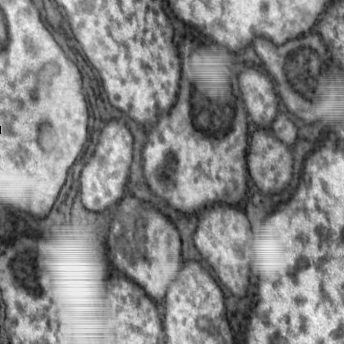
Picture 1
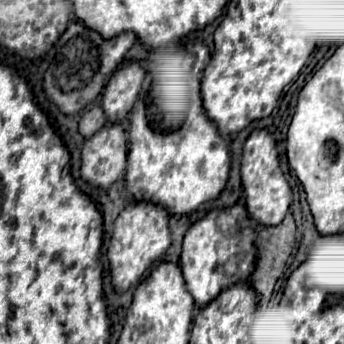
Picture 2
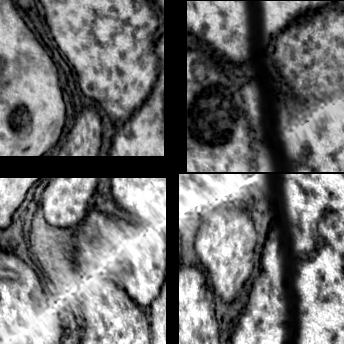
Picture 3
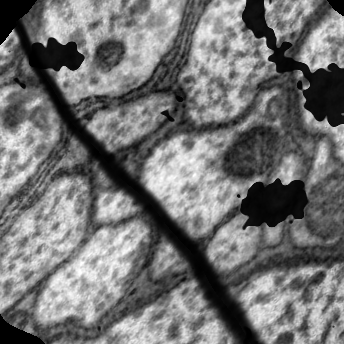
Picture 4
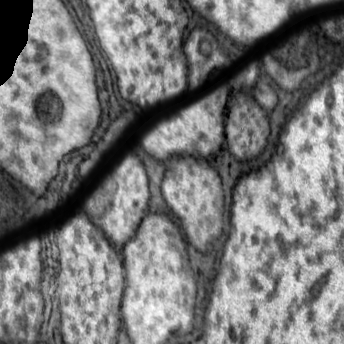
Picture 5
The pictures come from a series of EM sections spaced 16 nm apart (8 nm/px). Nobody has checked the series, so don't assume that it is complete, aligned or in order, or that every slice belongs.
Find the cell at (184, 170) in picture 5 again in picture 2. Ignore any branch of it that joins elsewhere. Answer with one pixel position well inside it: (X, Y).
(139, 235)

